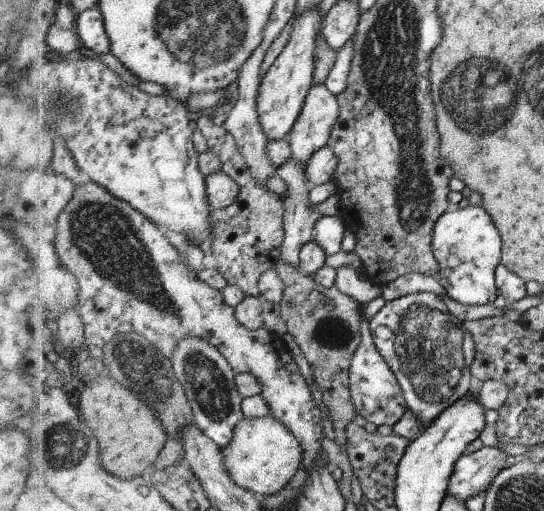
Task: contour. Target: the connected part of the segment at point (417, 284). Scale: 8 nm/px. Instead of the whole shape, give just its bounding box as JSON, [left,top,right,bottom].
[381,272,446,302]

